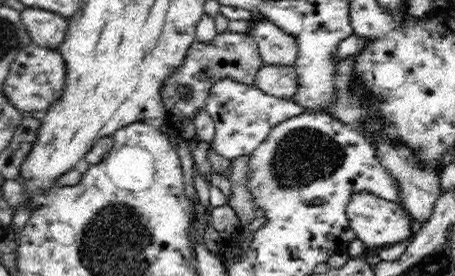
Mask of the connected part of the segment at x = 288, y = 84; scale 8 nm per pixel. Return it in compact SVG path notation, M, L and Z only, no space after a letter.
M263 65L253 84L270 97L289 99L295 95L298 81L294 66Z

